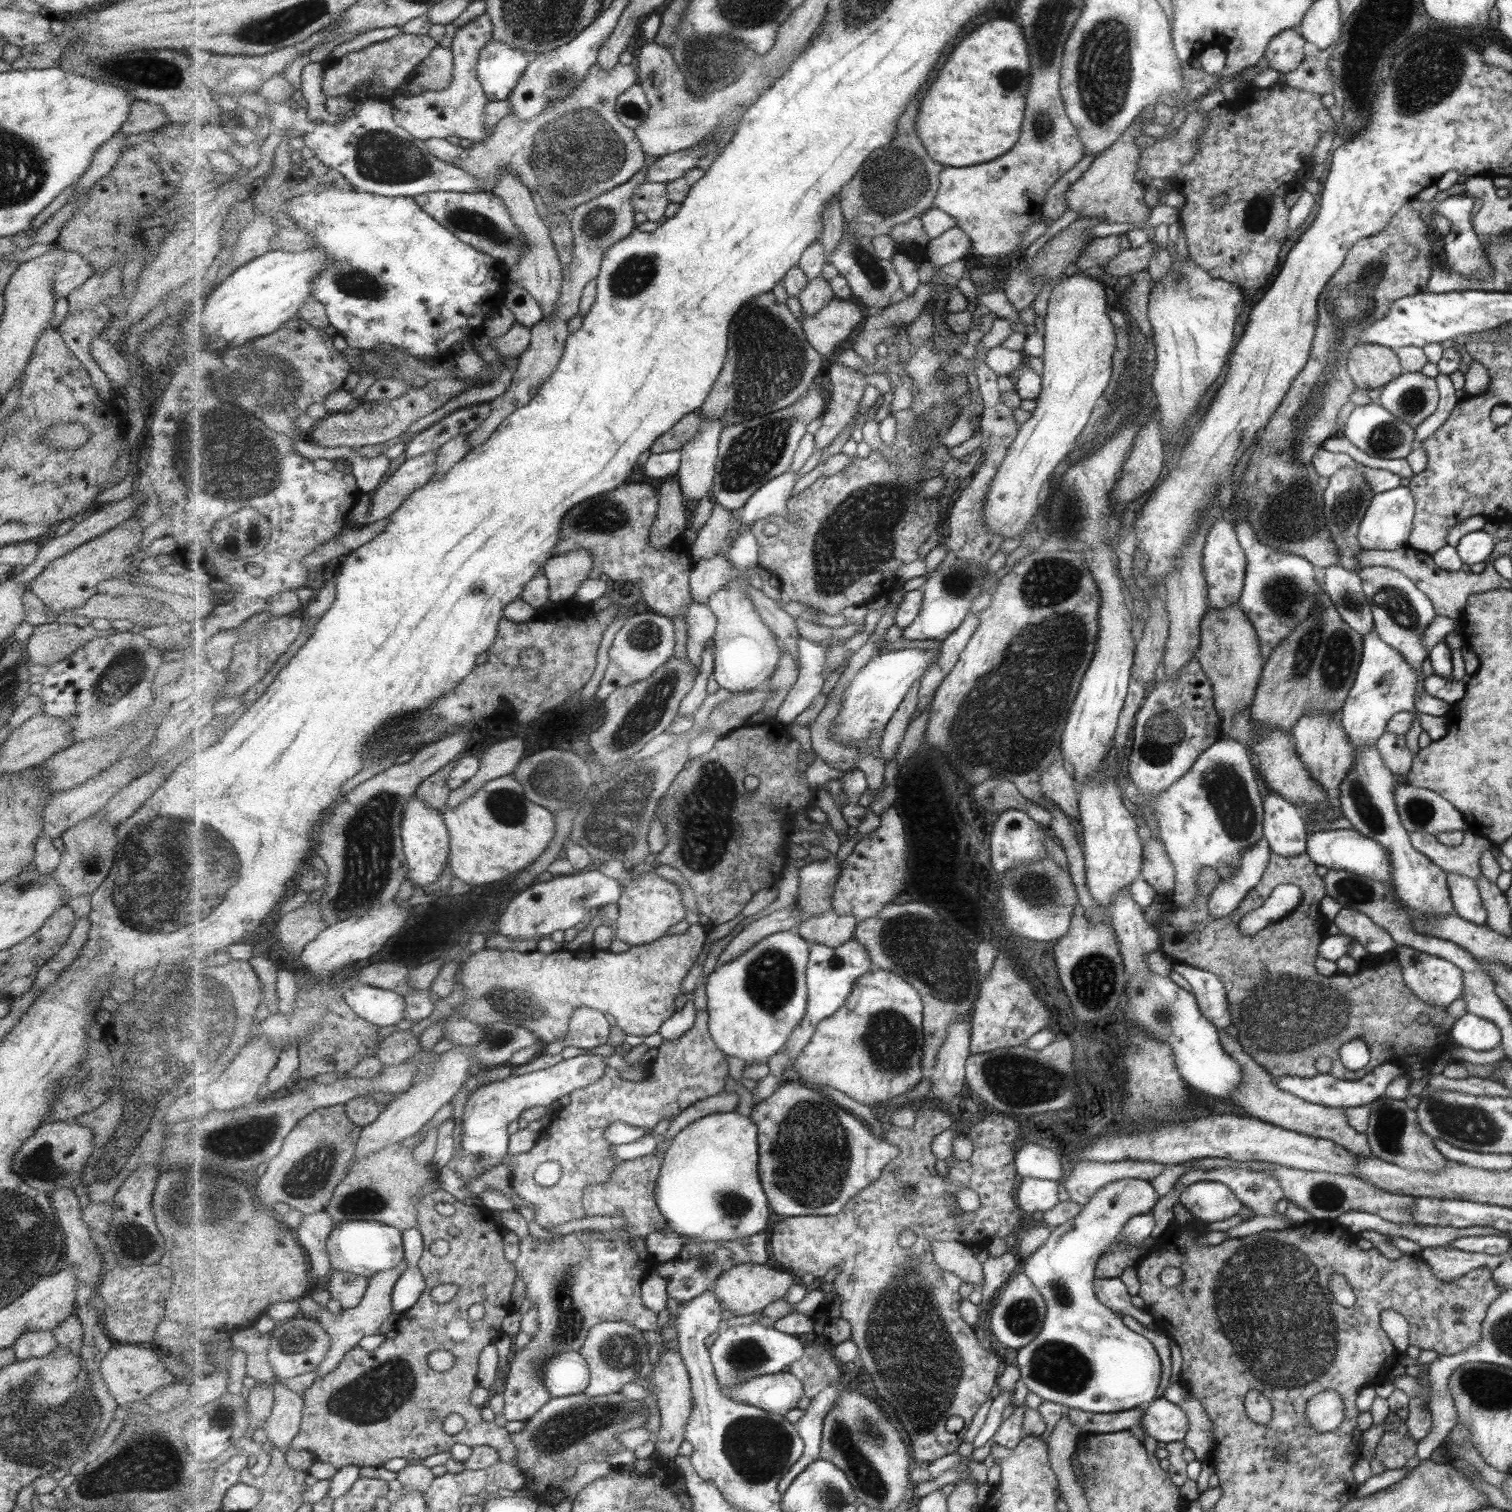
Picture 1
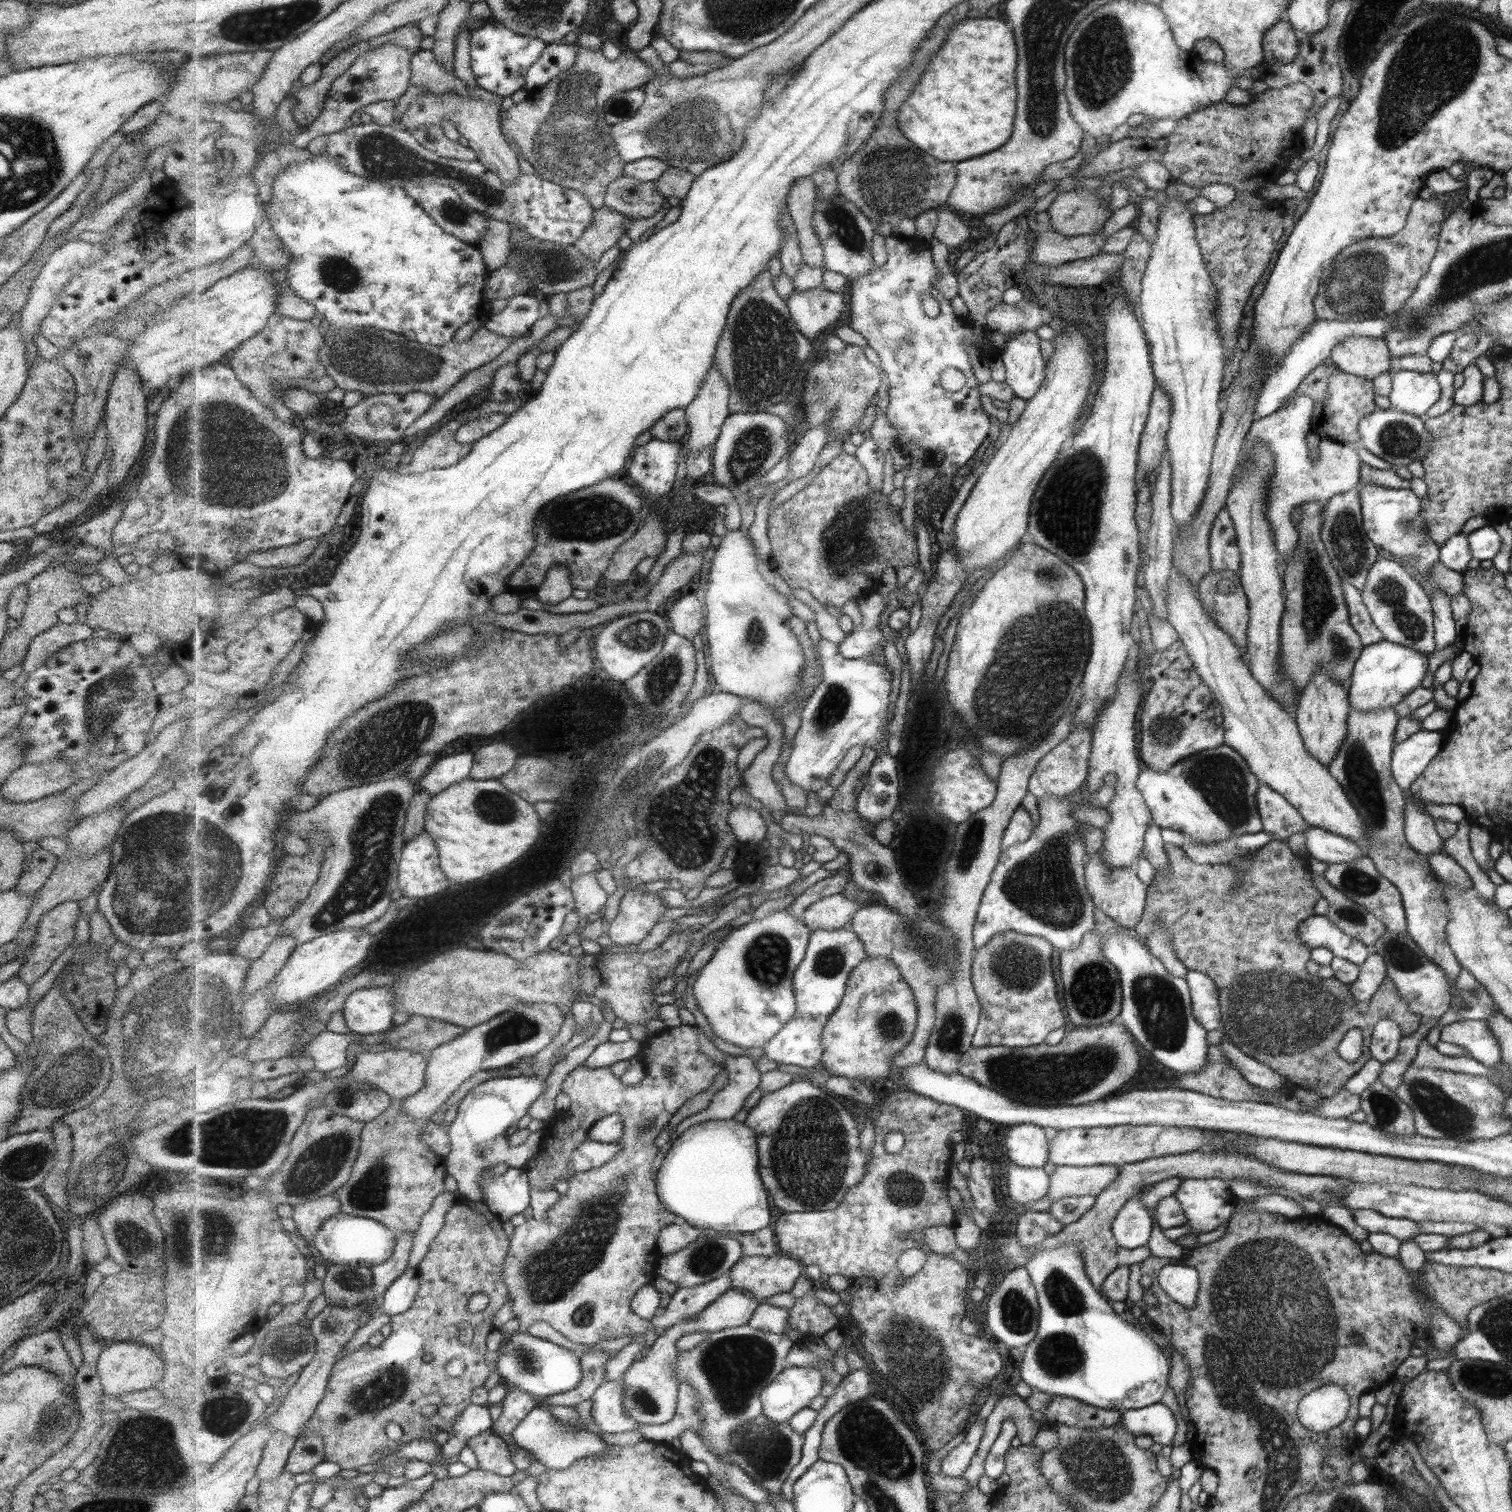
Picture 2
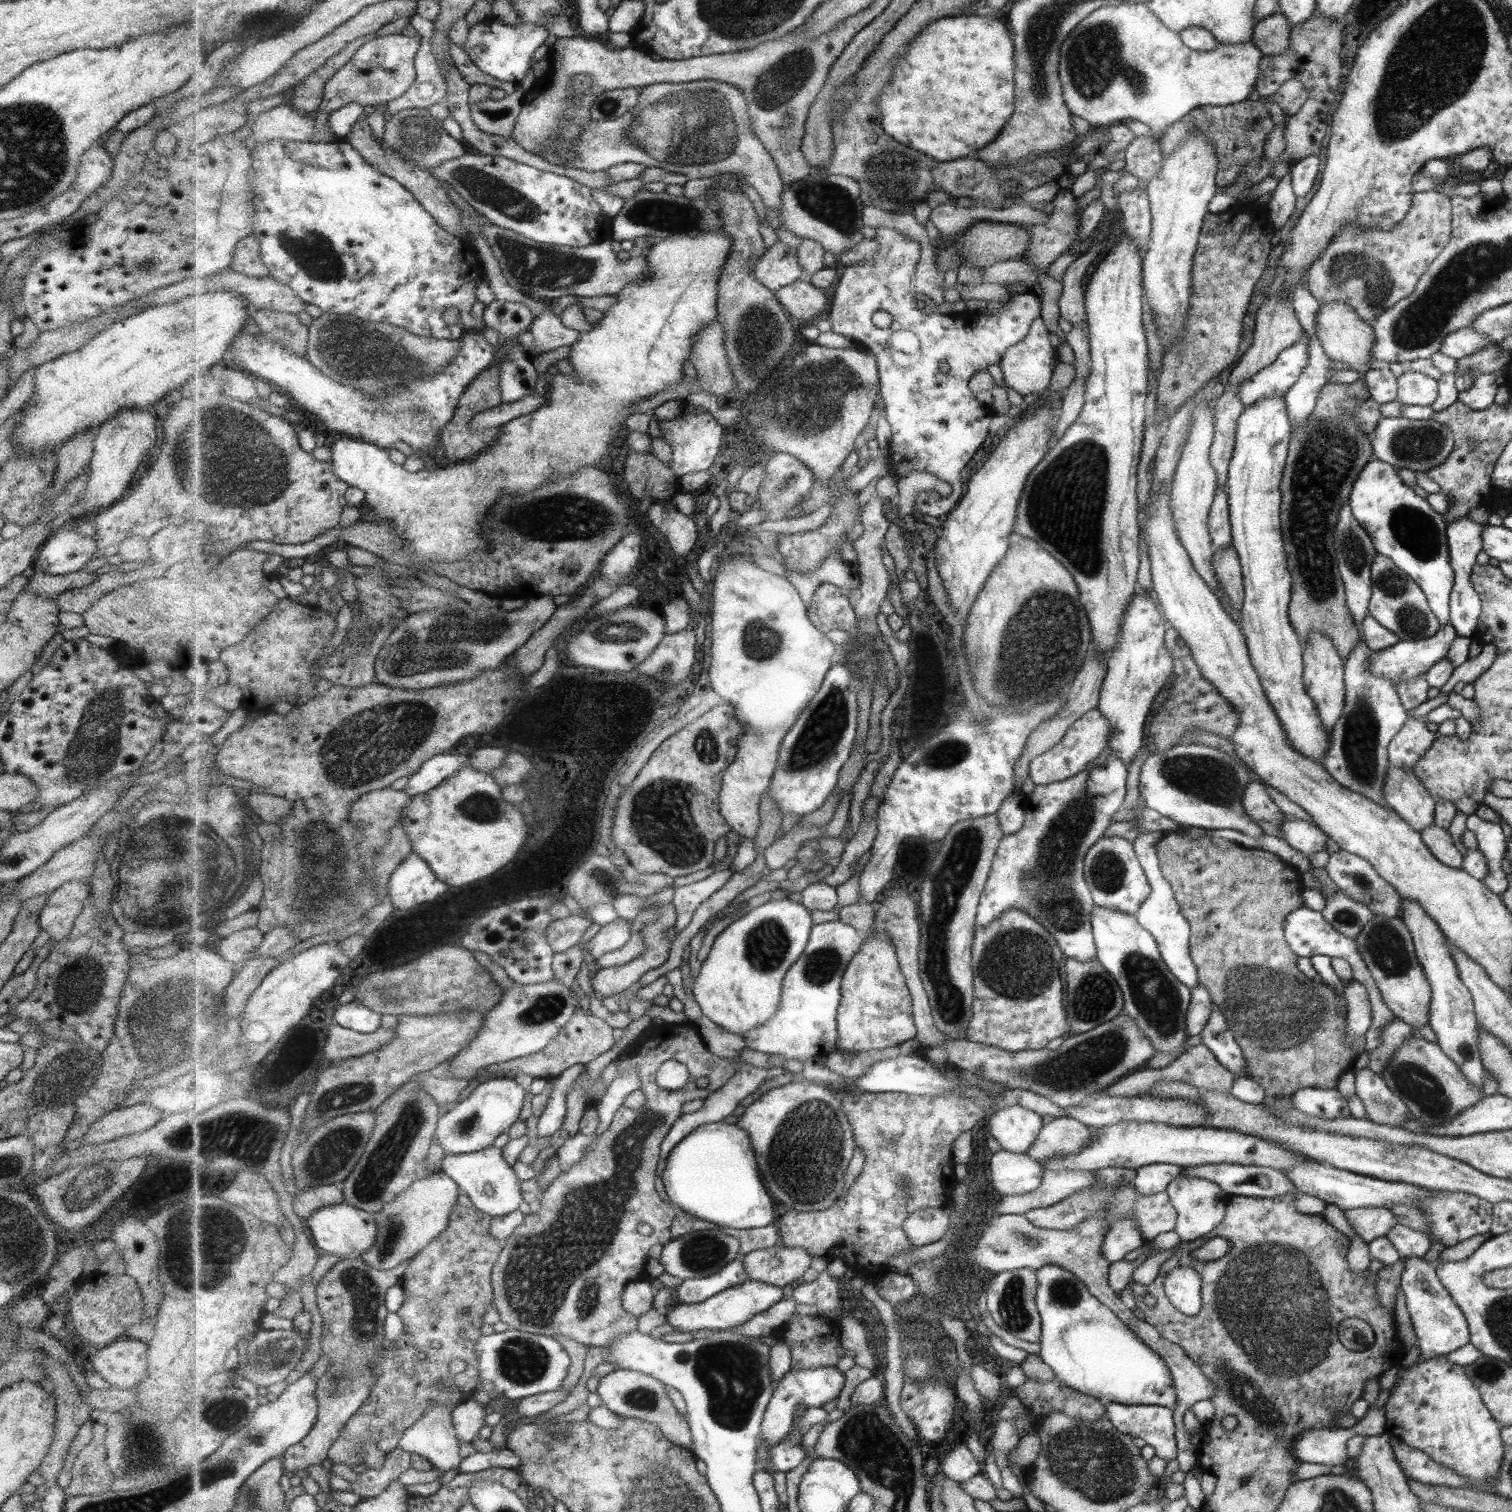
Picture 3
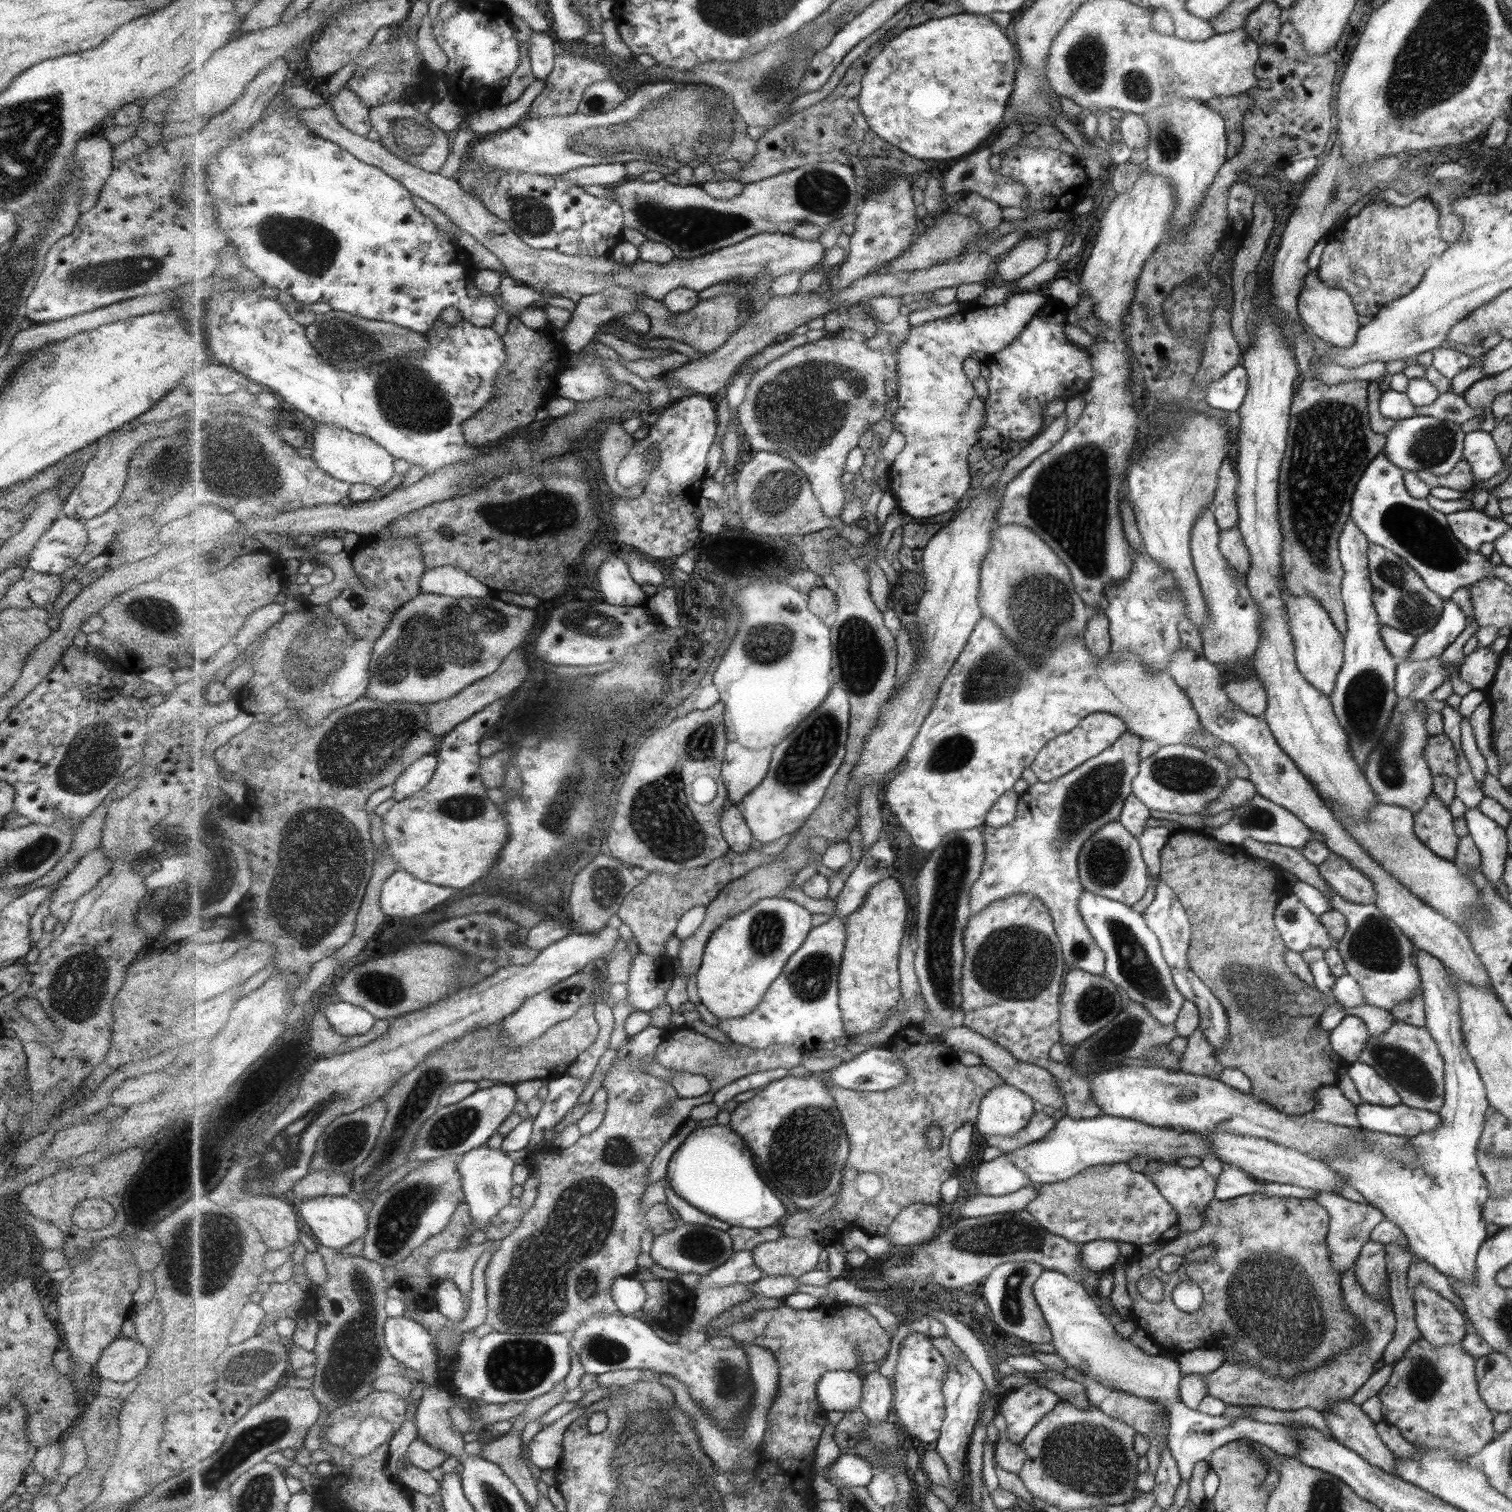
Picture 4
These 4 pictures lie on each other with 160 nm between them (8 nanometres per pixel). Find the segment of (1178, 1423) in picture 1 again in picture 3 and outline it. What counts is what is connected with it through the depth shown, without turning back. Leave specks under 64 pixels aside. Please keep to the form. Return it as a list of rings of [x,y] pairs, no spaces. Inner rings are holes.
[[[1115,1402],[1104,1404],[1105,1416],[1120,1433],[1134,1436],[1145,1441],[1147,1446],[1154,1448],[1154,1455],[1165,1462],[1176,1458],[1176,1440],[1174,1437],[1174,1422],[1172,1410],[1162,1406],[1121,1405]]]

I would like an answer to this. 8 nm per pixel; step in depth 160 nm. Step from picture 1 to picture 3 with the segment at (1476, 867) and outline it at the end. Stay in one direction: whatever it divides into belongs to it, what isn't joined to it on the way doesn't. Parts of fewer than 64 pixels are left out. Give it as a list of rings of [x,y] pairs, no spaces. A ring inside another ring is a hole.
[[[1389,763],[1383,781],[1383,800],[1415,832],[1421,834],[1434,824],[1434,798],[1415,777],[1411,766],[1397,768]]]

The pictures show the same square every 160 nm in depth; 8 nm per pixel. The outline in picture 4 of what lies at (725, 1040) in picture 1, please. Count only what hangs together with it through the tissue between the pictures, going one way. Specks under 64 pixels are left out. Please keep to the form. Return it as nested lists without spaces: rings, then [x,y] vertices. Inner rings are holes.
[[[786,897],[760,900],[749,910],[729,919],[706,945],[702,967],[697,972],[700,1001],[719,1018],[739,1018],[755,1012],[766,998],[771,985],[783,974],[791,957],[806,943],[813,927],[813,914],[803,905]]]

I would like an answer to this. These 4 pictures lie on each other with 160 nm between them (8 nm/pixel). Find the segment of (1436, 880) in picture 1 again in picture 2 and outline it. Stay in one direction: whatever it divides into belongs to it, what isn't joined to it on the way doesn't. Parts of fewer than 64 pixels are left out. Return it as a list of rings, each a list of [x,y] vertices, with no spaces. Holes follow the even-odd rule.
[[[1393,707],[1378,708],[1378,710],[1354,710],[1348,715],[1346,740],[1336,757],[1326,767],[1330,776],[1343,788],[1343,793],[1350,798],[1351,804],[1359,812],[1359,819],[1363,820],[1363,829],[1369,846],[1365,856],[1372,862],[1376,871],[1386,878],[1400,894],[1401,906],[1405,918],[1405,932],[1412,941],[1448,976],[1452,984],[1452,998],[1448,1009],[1460,1011],[1466,1006],[1456,996],[1454,980],[1460,971],[1460,964],[1451,952],[1446,940],[1448,904],[1444,899],[1444,890],[1436,881],[1436,876],[1426,859],[1415,852],[1403,838],[1405,824],[1406,801],[1403,800],[1402,790],[1394,781],[1390,769],[1390,759],[1393,751],[1393,731],[1398,716]]]

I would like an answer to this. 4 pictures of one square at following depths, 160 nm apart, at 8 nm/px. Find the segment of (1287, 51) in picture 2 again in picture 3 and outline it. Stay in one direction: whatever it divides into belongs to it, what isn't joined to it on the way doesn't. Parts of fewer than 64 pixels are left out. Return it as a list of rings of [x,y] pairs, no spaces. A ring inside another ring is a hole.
[[[1280,12],[1258,20],[1250,40],[1263,55],[1283,54],[1290,36],[1289,20]]]

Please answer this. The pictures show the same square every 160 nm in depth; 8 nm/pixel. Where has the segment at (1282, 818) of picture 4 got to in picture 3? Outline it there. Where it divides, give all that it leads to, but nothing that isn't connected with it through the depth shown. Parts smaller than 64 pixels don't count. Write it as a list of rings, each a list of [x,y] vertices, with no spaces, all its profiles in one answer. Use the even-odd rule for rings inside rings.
[[[1293,817],[1284,818],[1283,823],[1279,823],[1281,839],[1290,848],[1301,853],[1301,855],[1325,852],[1325,834],[1313,824],[1305,820]]]

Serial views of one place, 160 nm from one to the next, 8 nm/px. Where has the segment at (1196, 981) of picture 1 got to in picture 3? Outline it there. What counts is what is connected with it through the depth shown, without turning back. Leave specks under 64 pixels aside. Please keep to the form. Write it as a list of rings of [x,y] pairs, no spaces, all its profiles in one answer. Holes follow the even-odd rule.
[[[1195,983],[1190,988],[1190,1004],[1186,1012],[1187,1036],[1200,1034],[1207,1024],[1214,1005],[1209,991],[1202,984]]]

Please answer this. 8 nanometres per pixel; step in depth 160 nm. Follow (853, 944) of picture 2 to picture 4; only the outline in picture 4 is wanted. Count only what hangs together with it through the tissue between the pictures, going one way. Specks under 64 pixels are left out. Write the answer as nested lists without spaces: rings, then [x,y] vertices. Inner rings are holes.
[[[832,918],[815,927],[806,943],[791,957],[783,974],[771,985],[766,998],[759,1008],[749,1016],[739,1018],[720,1018],[717,1028],[727,1034],[730,1040],[751,1048],[769,1048],[774,1044],[789,1044],[805,1051],[819,1049],[822,1043],[843,1042],[846,1030],[840,1008],[840,972],[847,948],[847,918]]]

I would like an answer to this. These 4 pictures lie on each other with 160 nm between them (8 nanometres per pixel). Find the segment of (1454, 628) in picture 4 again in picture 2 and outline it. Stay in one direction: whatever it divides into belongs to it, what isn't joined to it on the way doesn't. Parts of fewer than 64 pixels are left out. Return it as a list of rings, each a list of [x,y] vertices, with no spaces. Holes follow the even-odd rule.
[[[1383,639],[1378,643],[1364,646],[1357,662],[1354,663],[1350,686],[1346,692],[1349,707],[1354,710],[1378,710],[1388,706],[1394,708],[1414,688],[1420,686],[1421,679],[1427,670],[1428,656],[1429,654]]]

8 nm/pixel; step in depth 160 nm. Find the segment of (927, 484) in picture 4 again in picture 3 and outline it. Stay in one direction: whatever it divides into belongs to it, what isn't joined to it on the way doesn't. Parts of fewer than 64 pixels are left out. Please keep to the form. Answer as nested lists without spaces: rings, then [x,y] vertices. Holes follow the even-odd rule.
[[[886,226],[878,227],[873,239],[878,242],[877,256],[847,267],[839,281],[830,310],[832,331],[847,336],[860,347],[869,348],[870,353],[877,358],[881,382],[880,395],[893,434],[889,457],[896,475],[902,477],[914,470],[930,472],[953,487],[954,491],[947,496],[937,491],[922,492],[917,497],[915,508],[921,514],[929,516],[949,514],[966,494],[963,492],[965,482],[961,476],[965,466],[979,453],[981,446],[991,435],[989,426],[993,422],[993,414],[989,407],[975,398],[976,392],[970,387],[971,379],[979,371],[987,371],[989,366],[998,365],[1003,354],[1025,338],[1031,324],[1040,316],[1040,298],[1036,290],[1019,295],[1013,293],[1008,302],[999,311],[995,311],[995,315],[981,315],[981,318],[975,320],[975,326],[971,326],[969,320],[951,318],[951,314],[927,314],[923,312],[920,300],[915,298],[914,288],[914,279],[922,258],[922,244]],[[879,311],[892,316],[889,328],[875,328],[873,314]],[[941,362],[949,366],[948,373],[941,373]]]

